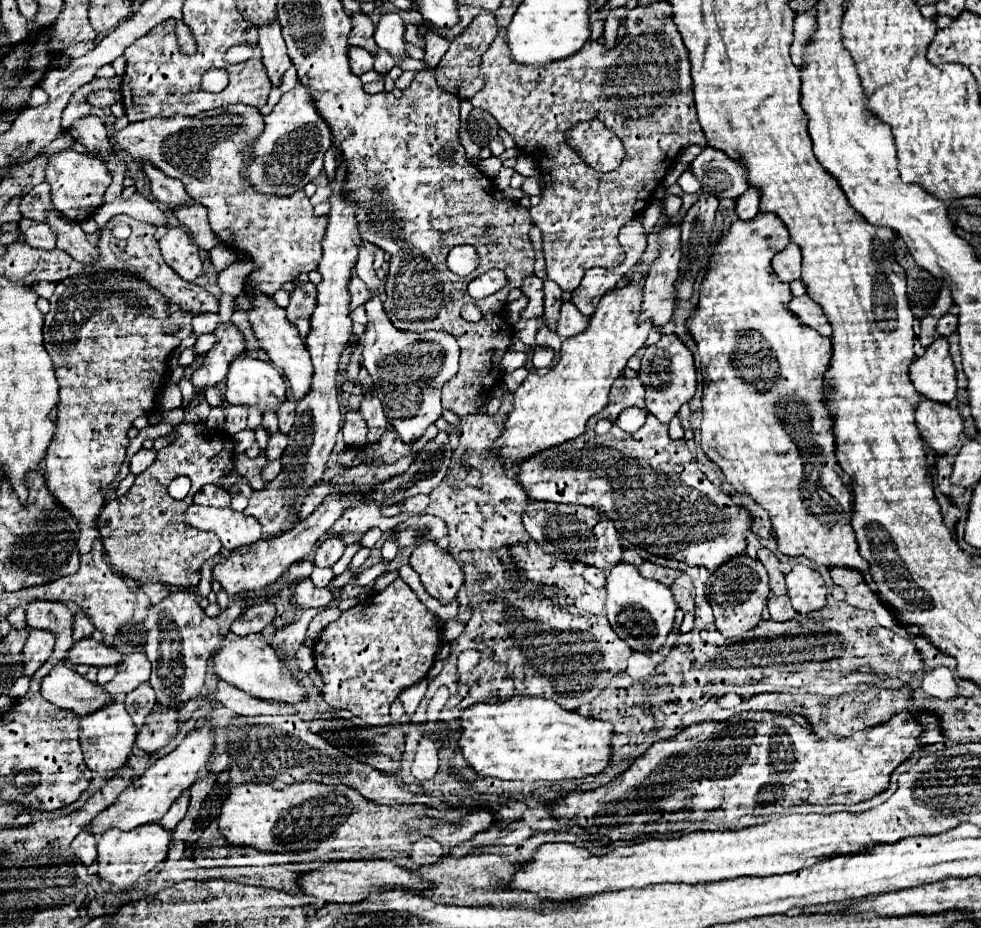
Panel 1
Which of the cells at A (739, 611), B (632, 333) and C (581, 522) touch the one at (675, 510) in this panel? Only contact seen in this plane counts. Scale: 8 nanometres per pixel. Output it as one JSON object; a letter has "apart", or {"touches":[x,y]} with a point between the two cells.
{"A":{"touches":[727,560]},"B":{"touches":[560,443]},"C":{"touches":[582,505]}}

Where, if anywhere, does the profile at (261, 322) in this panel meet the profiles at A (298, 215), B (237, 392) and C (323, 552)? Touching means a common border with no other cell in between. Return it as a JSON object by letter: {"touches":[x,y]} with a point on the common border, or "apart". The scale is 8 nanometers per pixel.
{"A":{"touches":[258,291]},"B":{"touches":[280,372]},"C":"apart"}

